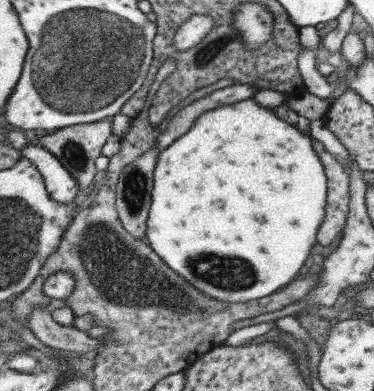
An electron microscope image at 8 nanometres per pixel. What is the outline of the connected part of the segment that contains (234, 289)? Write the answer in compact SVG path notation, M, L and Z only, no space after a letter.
M255 99L242 100L227 104L227 106L218 106L209 110L209 112L205 112L205 114L201 114L197 118L197 122L193 124L193 128L185 136L181 136L175 144L166 148L167 154L165 154L165 150L162 150L158 158L154 172L153 206L150 209L151 216L148 217L149 232L147 232L147 238L149 238L149 244L189 284L193 284L195 288L217 300L245 303L273 295L274 292L293 282L291 280L301 272L303 266L307 265L305 262L311 256L313 246L319 244L319 229L322 227L328 212L328 178L325 165L322 157L315 150L313 137L302 132L293 122L285 122L285 120L277 118L275 114L275 111L263 106Z

